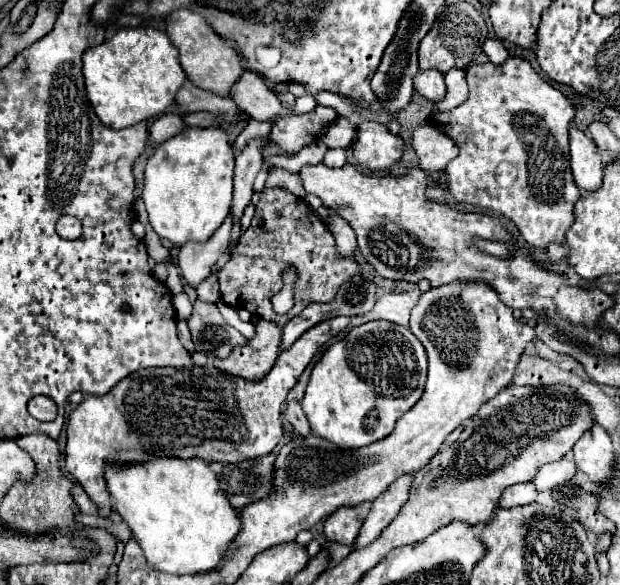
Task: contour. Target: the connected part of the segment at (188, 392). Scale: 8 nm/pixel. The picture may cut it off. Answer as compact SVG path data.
M332 318L332 320L326 320L326 322L320 322L316 324L314 328L310 328L304 336L300 336L296 340L294 346L290 346L288 350L280 352L274 368L266 374L264 380L260 382L246 382L242 378L236 378L236 376L230 376L230 374L224 374L220 370L216 370L212 364L200 368L200 366L194 366L190 370L180 370L180 368L146 368L146 370L140 370L140 372L134 372L130 376L126 376L124 380L120 380L108 394L104 396L94 396L94 394L88 394L82 404L70 412L70 418L68 418L68 426L66 426L66 472L70 476L74 476L74 480L80 482L80 486L86 490L86 494L100 506L100 516L106 516L110 510L112 510L112 502L110 502L110 494L106 490L106 482L104 482L104 462L108 460L120 460L120 462L146 462L148 456L178 456L178 458L202 458L206 462L222 462L222 464L230 464L230 462L242 462L242 460L256 460L256 458L262 458L266 456L268 452L272 452L276 448L276 444L280 442L282 438L282 422L280 422L280 414L282 414L282 408L284 408L284 400L286 400L286 394L290 392L290 388L298 382L300 374L304 372L304 368L310 364L312 356L318 352L318 348L322 344L326 344L332 336L332 332L336 332L336 328L344 328L346 318Z

